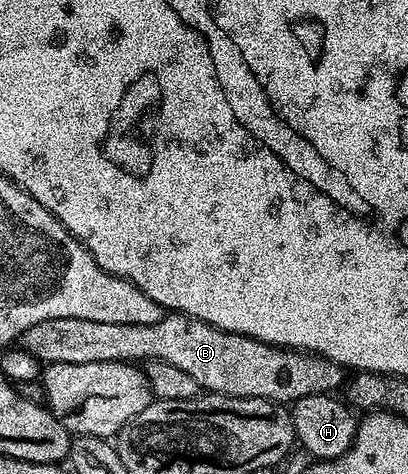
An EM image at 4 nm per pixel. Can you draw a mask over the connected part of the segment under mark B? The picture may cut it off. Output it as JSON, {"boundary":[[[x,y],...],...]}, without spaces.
{"boundary":[[[176,312],[166,313],[165,318],[155,324],[99,324],[99,320],[74,318],[39,320],[39,324],[27,328],[27,332],[21,334],[19,346],[20,349],[31,352],[31,356],[38,358],[45,366],[100,362],[144,364],[150,360],[163,360],[167,364],[175,364],[175,368],[180,368],[182,372],[187,372],[187,376],[198,382],[202,391],[226,394],[232,398],[266,398],[267,401],[278,404],[292,404],[303,396],[340,391],[347,378],[346,371],[339,364],[321,357],[320,354],[272,346],[263,340],[220,330],[203,320],[188,318],[186,314]]]}

